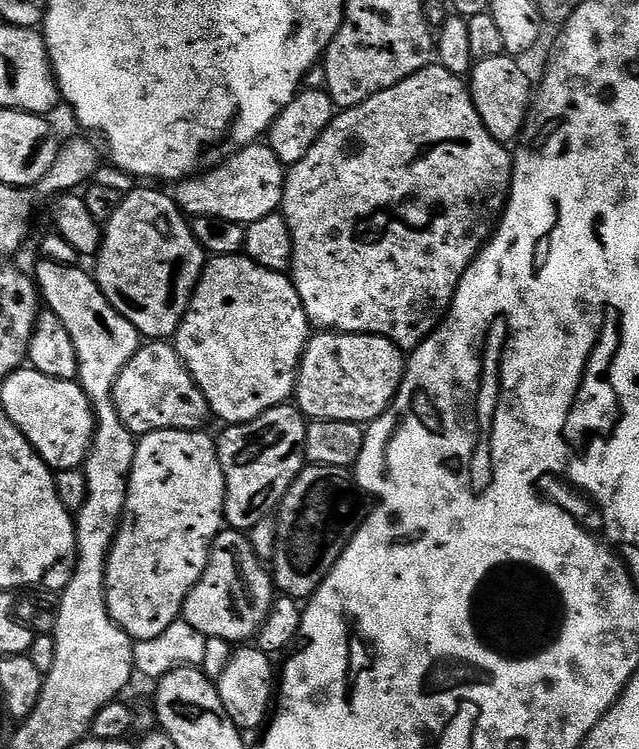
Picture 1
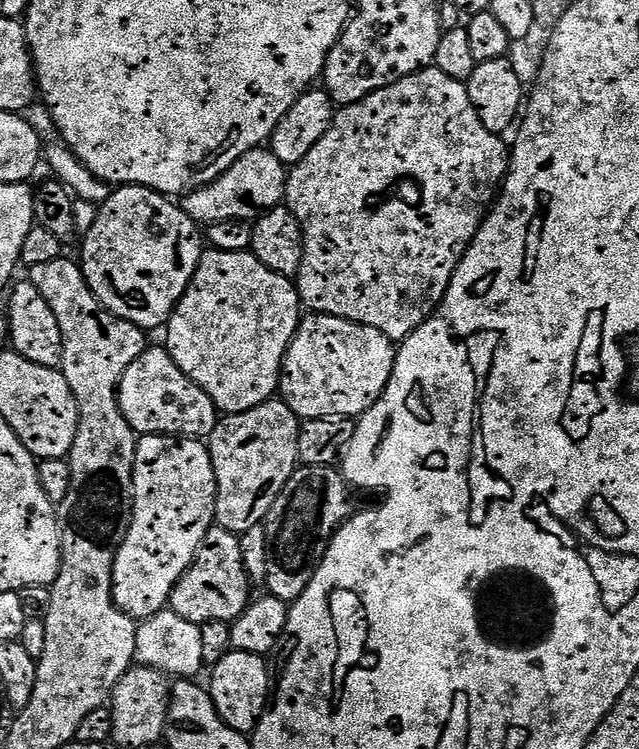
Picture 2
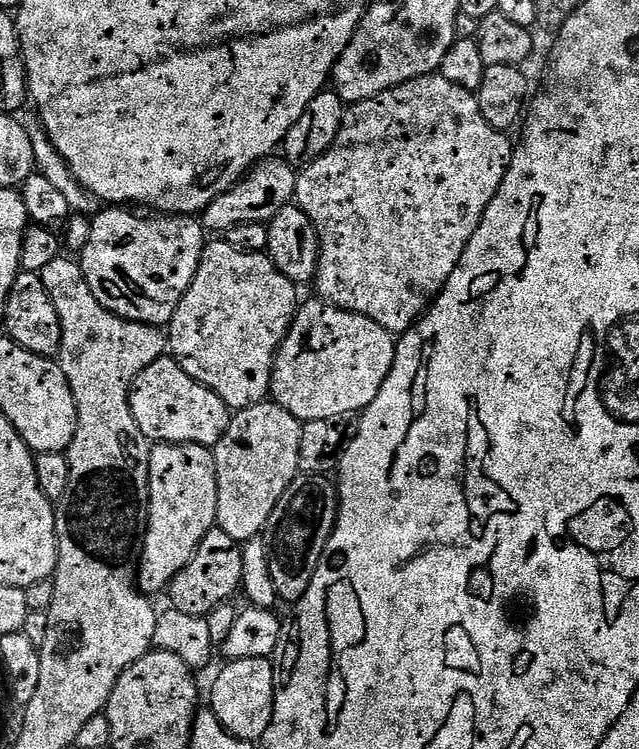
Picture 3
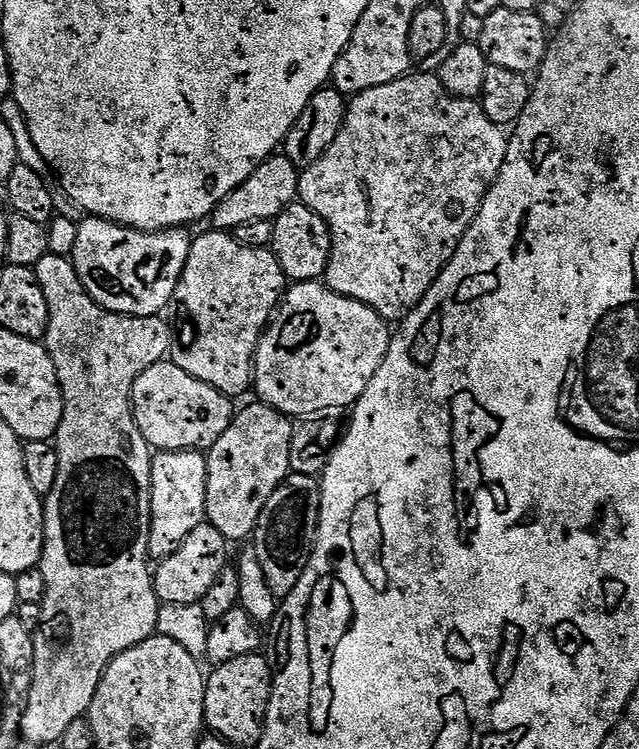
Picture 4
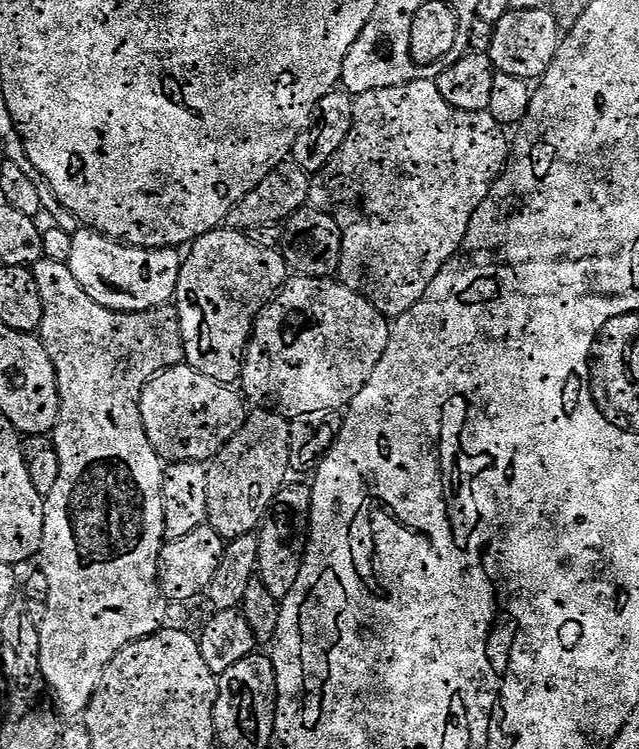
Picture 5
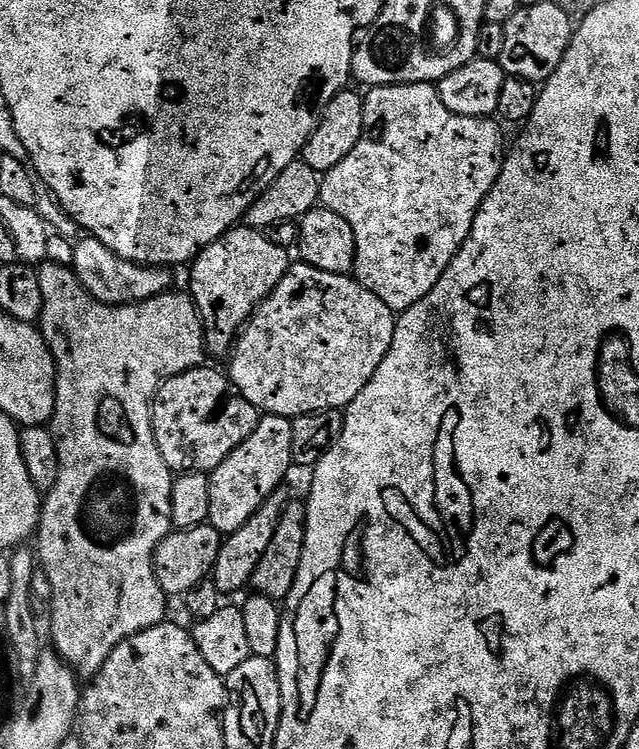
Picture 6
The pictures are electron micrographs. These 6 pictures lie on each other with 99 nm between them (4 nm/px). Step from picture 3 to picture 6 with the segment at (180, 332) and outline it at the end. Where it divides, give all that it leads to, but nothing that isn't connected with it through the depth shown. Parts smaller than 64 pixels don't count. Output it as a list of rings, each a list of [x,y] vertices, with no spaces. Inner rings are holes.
[[[237,226],[222,234],[210,246],[206,246],[191,261],[192,288],[190,295],[200,313],[204,326],[204,342],[209,353],[227,353],[233,347],[238,333],[247,324],[249,316],[278,286],[288,272],[288,252],[271,240],[259,228]]]

